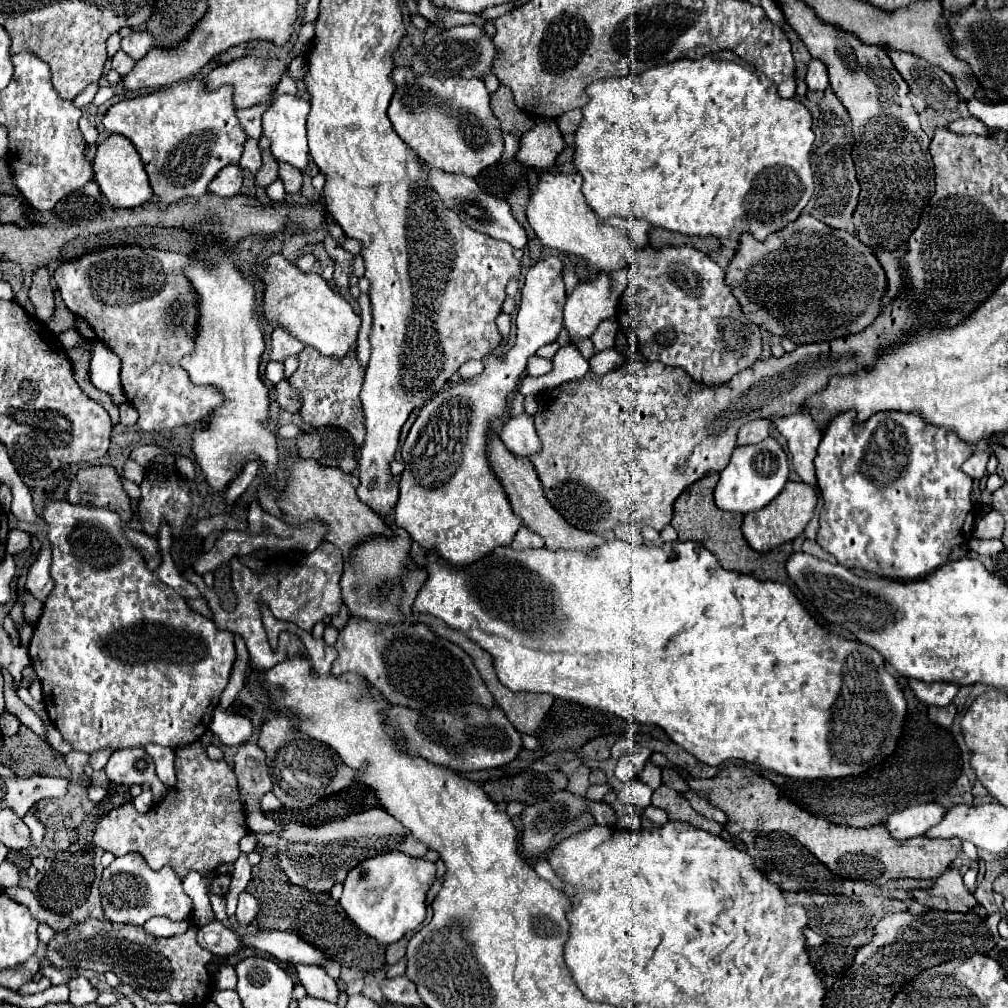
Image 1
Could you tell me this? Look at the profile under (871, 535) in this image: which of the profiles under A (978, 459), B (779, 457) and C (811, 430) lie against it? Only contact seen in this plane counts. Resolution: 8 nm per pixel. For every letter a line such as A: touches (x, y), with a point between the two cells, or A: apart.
A: touches (963, 470)
B: apart
C: touches (814, 459)

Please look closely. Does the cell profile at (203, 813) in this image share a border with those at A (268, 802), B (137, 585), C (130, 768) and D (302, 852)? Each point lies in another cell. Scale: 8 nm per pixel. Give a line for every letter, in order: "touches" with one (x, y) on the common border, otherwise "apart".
A: apart
B: touches (187, 744)
C: touches (163, 798)
D: apart

